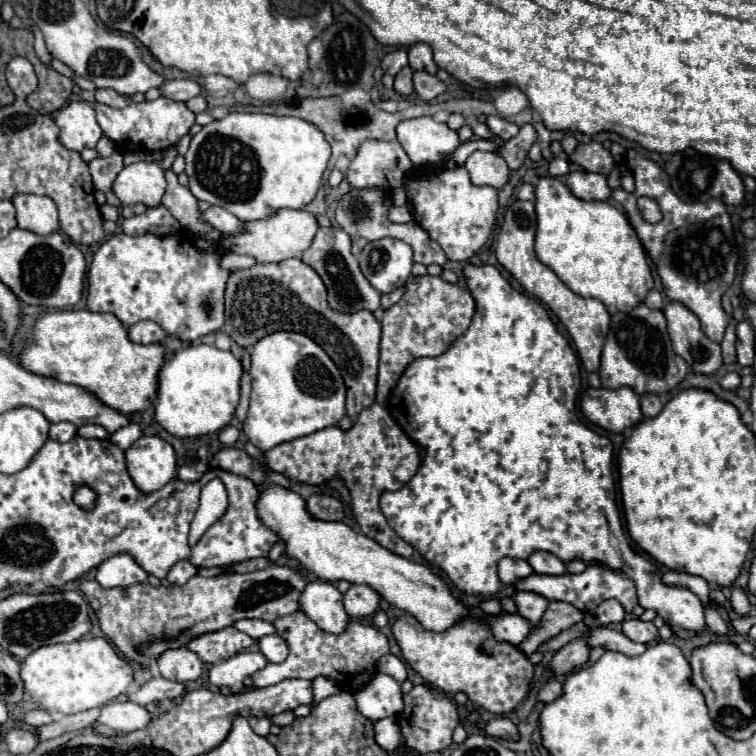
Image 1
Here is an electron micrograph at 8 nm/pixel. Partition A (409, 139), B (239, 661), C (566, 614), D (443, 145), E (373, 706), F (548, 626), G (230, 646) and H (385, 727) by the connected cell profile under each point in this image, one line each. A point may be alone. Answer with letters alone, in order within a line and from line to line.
A D
B
C F
E
G
H

